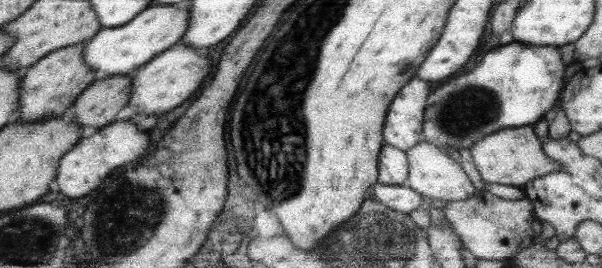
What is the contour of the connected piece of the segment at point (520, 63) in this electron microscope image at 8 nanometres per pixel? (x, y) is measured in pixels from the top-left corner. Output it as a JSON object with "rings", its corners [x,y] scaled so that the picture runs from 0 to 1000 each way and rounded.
{"rings":[[[849,157],[829,172],[806,201],[796,246],[786,246],[779,276],[746,299],[736,328],[718,336],[706,399],[703,459],[703,522],[743,560],[746,545],[764,560],[777,552],[811,500],[849,474],[887,470],[904,433],[922,403],[930,343],[947,269],[957,246],[944,254],[932,220],[932,183],[927,172],[895,172],[870,157]]]}

